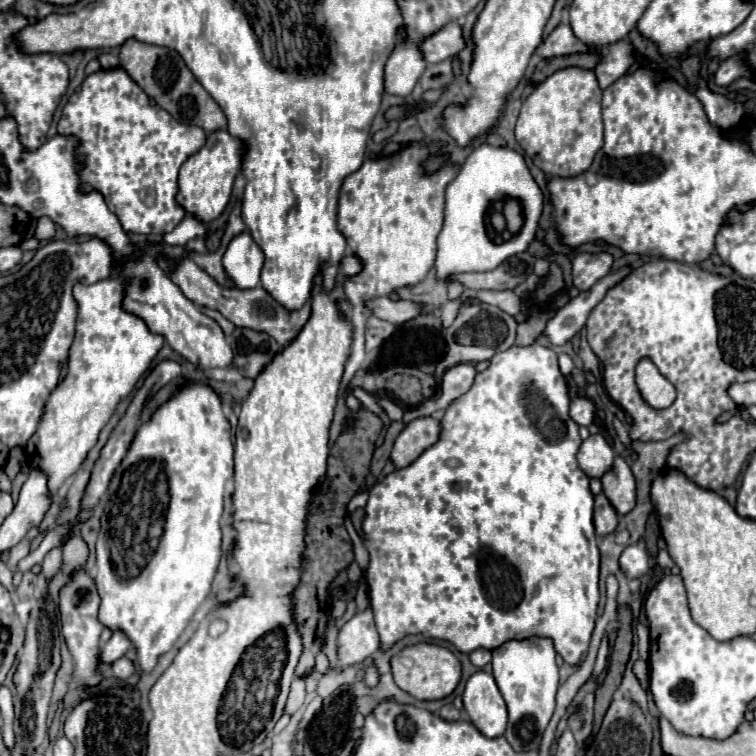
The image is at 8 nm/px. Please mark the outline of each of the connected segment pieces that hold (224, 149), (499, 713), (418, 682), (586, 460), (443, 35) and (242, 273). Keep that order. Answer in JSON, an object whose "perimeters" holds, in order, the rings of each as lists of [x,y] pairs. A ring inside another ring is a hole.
{"perimeters":[[[[216,130],[208,134],[204,148],[192,154],[180,168],[176,202],[186,210],[186,214],[196,216],[196,220],[200,220],[202,224],[208,224],[222,214],[230,200],[234,178],[240,172],[242,152],[244,152],[242,142],[232,138],[226,130]]],[[[484,670],[472,674],[466,682],[462,700],[470,722],[486,738],[498,738],[504,734],[508,712],[492,674],[486,674]]],[[[420,642],[414,646],[402,648],[396,656],[392,656],[390,666],[392,666],[394,682],[418,700],[446,698],[448,694],[452,694],[452,690],[460,682],[460,674],[462,674],[460,660],[448,648],[438,646],[438,644],[430,644],[430,642]]],[[[602,434],[586,438],[578,450],[578,464],[588,478],[602,478],[614,464],[614,450]]],[[[450,22],[442,30],[438,30],[434,36],[426,38],[420,46],[424,52],[426,62],[442,62],[446,58],[456,56],[460,50],[464,50],[466,42],[462,36],[462,24],[460,22]]],[[[244,230],[232,238],[224,254],[224,270],[228,278],[234,280],[236,288],[254,288],[260,282],[260,270],[264,264],[264,254],[252,240],[250,232]]]]}

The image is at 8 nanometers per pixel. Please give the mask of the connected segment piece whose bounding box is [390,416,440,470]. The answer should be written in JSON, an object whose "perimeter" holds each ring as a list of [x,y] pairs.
{"perimeter":[[[424,416],[424,418],[416,418],[412,420],[396,438],[394,442],[394,450],[392,450],[392,462],[394,468],[406,468],[408,464],[412,464],[426,448],[430,448],[432,444],[438,442],[438,434],[440,434],[440,422]]]}

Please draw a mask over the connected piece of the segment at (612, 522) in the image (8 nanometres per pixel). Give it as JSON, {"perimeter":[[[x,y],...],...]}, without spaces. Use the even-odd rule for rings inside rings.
{"perimeter":[[[598,494],[596,502],[594,502],[594,528],[596,528],[596,534],[598,536],[608,536],[616,530],[616,524],[618,524],[616,510],[610,506],[610,502],[604,494]]]}

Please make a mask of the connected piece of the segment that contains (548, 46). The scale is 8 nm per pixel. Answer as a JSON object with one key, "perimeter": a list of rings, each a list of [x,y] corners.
{"perimeter":[[[560,22],[544,40],[542,44],[536,48],[536,54],[540,58],[556,58],[556,56],[566,56],[566,54],[574,54],[576,52],[588,52],[590,46],[584,44],[582,40],[578,40],[570,28],[568,22]]]}

